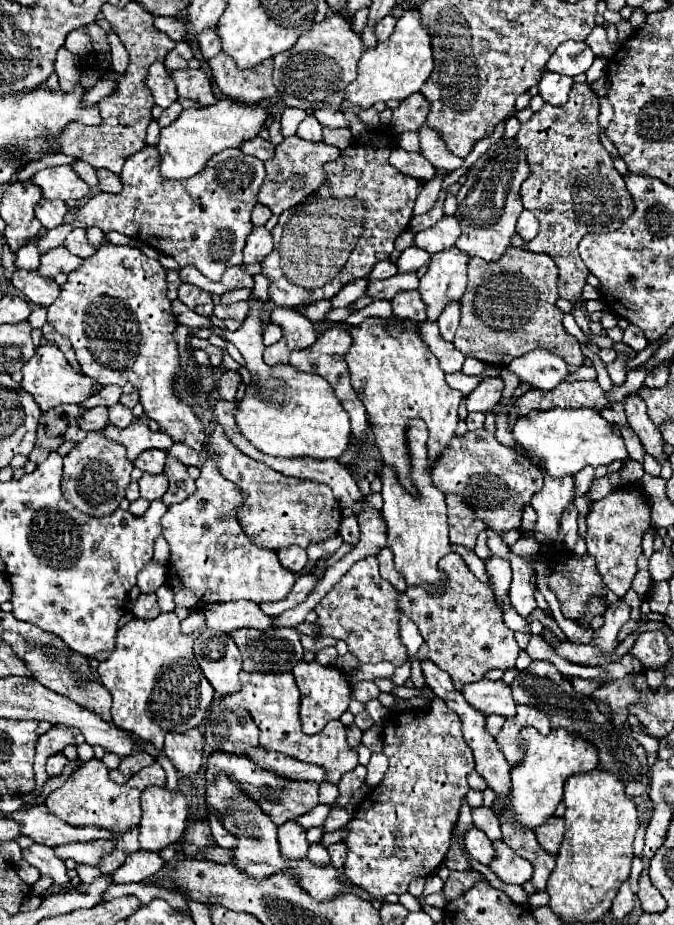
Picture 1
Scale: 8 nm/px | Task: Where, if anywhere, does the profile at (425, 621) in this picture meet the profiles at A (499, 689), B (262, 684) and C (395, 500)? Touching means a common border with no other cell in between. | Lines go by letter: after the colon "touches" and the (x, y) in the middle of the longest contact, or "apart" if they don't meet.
A: touches (471, 683)
B: apart
C: touches (429, 584)

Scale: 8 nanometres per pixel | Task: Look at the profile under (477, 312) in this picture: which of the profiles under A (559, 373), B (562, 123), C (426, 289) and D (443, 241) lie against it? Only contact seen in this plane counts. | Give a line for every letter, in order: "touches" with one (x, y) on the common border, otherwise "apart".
A: touches (544, 349)
B: touches (552, 261)
C: touches (466, 279)
D: apart

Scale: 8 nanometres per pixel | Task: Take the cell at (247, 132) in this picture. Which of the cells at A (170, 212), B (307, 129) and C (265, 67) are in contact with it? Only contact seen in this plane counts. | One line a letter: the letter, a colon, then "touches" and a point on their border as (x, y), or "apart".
A: touches (195, 173)
B: apart
C: touches (242, 103)

